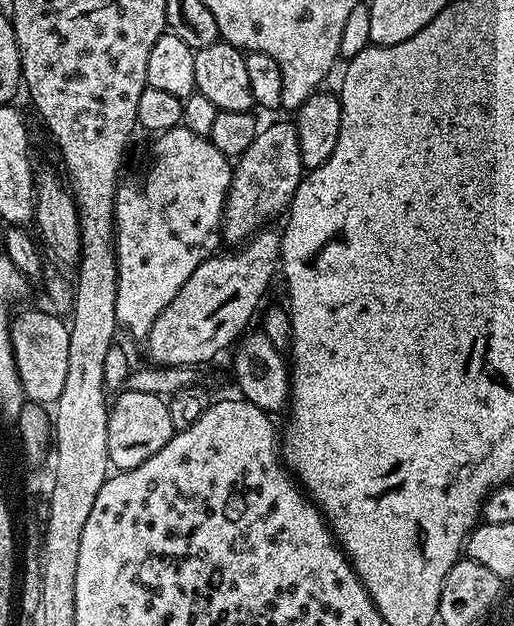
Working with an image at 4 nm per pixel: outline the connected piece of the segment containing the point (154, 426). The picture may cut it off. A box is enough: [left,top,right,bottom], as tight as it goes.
[108,389,173,471]

